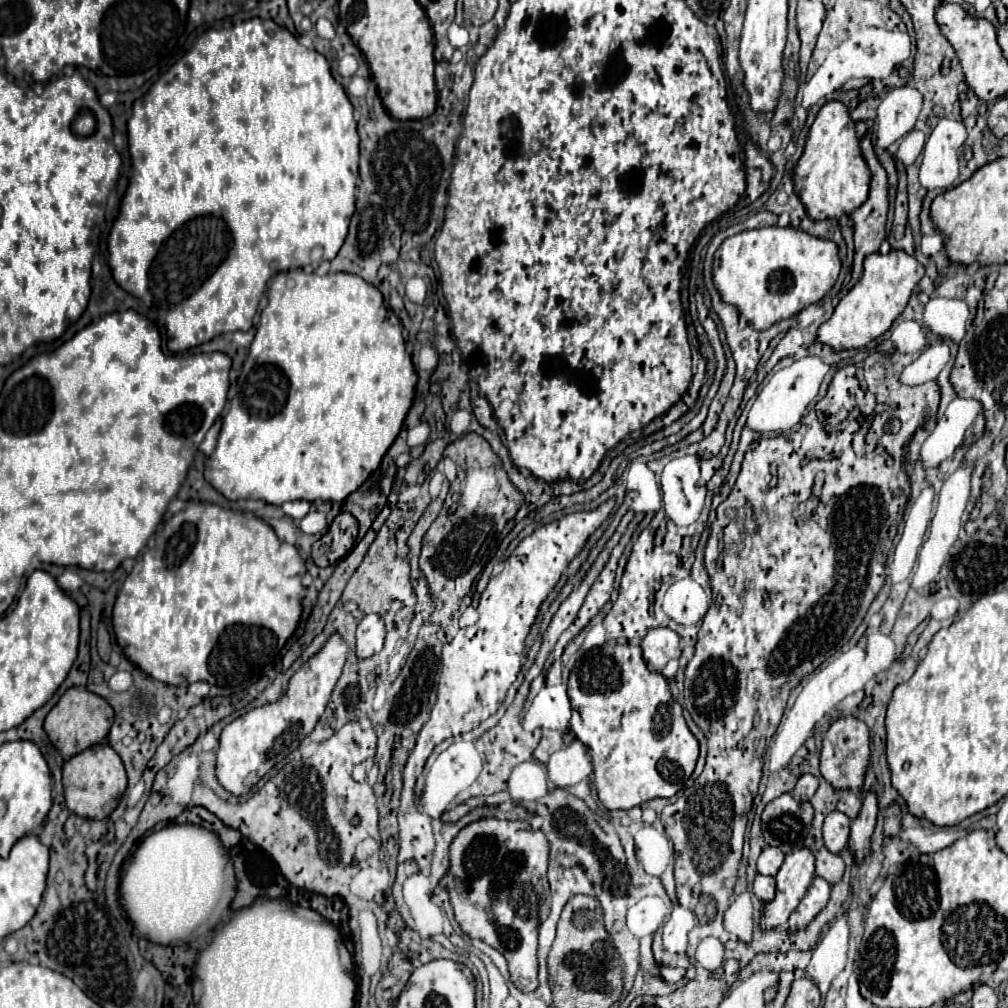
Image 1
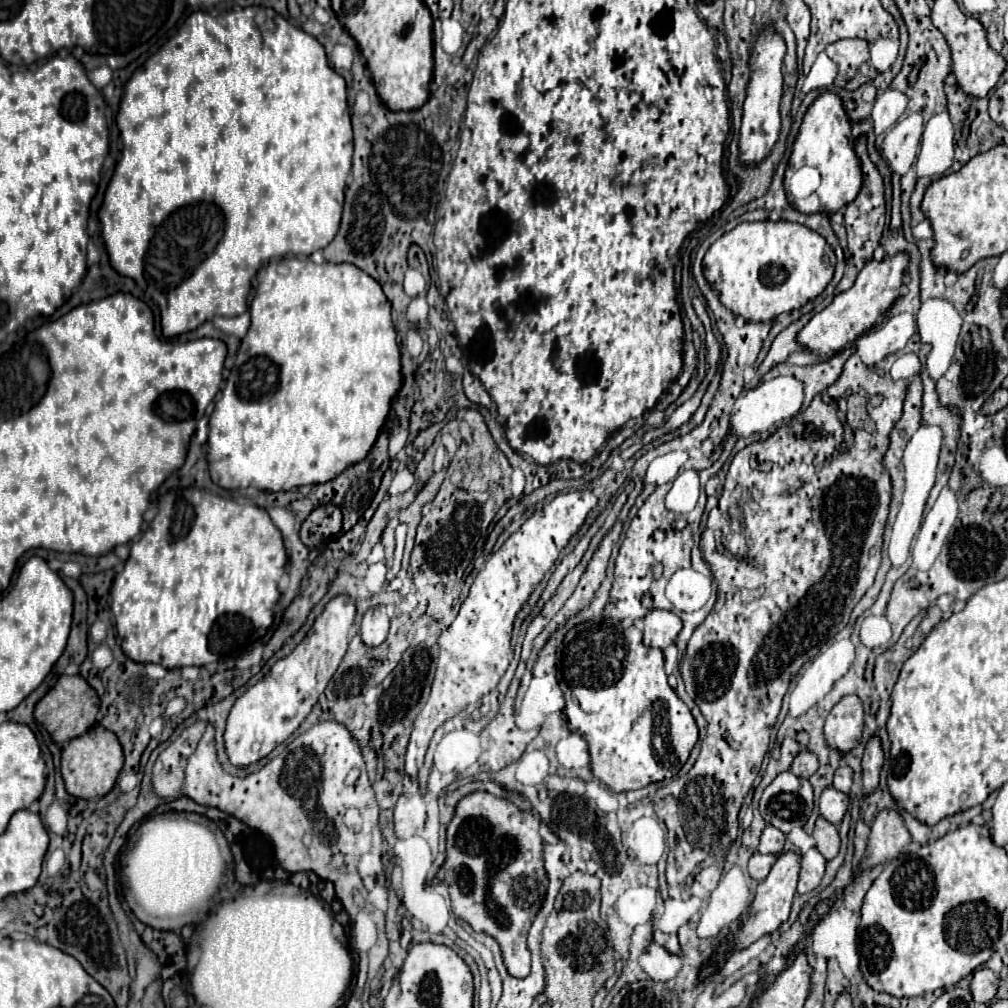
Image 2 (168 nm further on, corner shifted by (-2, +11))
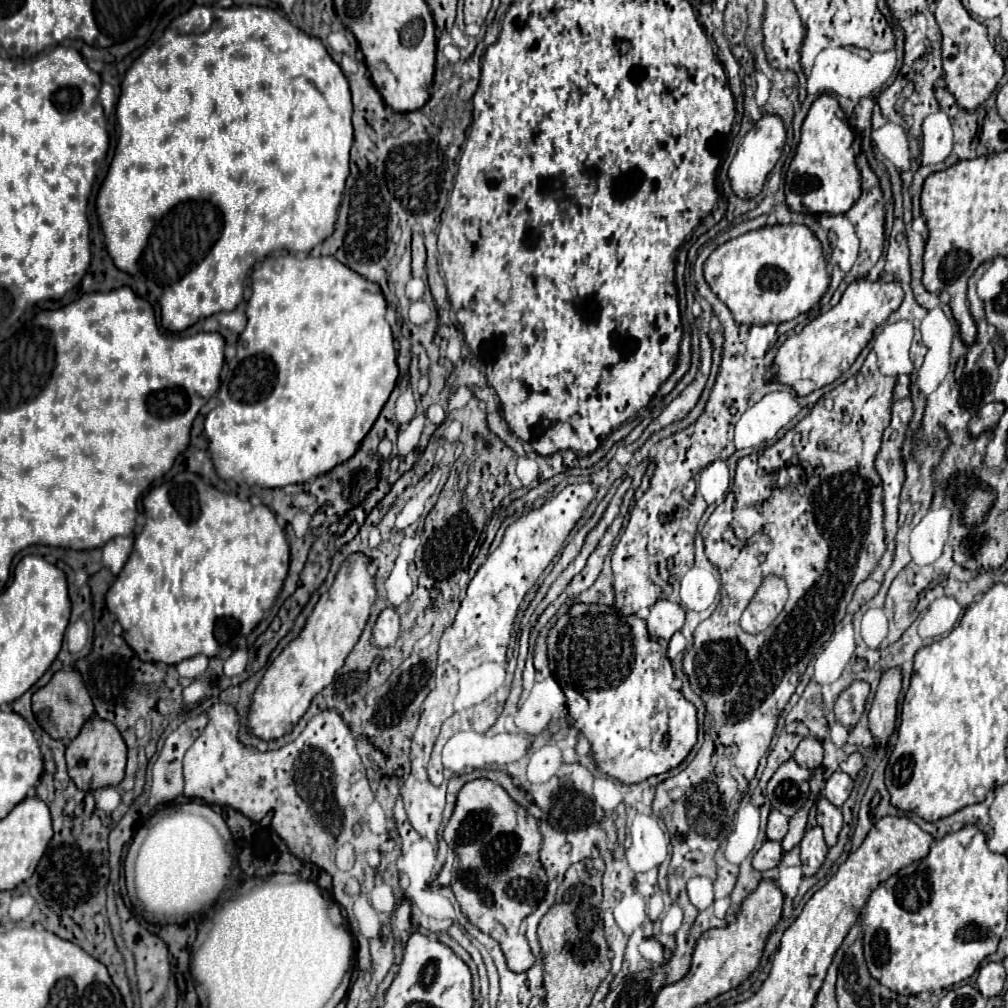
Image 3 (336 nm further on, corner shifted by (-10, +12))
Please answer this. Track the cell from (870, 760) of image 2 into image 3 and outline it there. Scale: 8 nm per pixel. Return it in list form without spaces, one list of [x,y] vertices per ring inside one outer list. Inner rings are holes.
[[[899,668],[887,670],[881,676],[875,702],[869,710],[869,730],[873,734],[875,746],[885,748],[897,720],[897,696],[901,692],[901,672]]]

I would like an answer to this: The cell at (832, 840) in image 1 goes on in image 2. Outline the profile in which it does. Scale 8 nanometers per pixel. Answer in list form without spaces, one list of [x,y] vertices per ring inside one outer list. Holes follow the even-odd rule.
[[[829,785],[821,793],[819,807],[821,807],[821,815],[827,817],[827,821],[831,821],[833,825],[839,825],[847,811],[847,795],[837,791],[833,785]]]

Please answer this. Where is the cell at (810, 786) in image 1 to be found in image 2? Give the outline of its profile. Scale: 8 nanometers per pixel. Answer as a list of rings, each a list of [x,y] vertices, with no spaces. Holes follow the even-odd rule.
[[[801,751],[795,759],[793,759],[793,765],[791,765],[791,771],[797,775],[797,777],[803,777],[803,779],[809,779],[819,767],[819,761],[815,757],[815,753],[811,751]]]

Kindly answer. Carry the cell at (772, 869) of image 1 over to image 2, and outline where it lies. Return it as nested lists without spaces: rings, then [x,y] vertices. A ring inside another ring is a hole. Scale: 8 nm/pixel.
[[[767,825],[767,827],[763,829],[763,835],[761,835],[759,853],[779,855],[779,851],[783,849],[783,845],[785,845],[785,833],[779,831],[779,829],[773,827],[773,825]]]

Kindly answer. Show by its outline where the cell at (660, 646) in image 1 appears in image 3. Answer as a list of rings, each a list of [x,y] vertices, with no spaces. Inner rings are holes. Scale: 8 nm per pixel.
[[[659,600],[647,618],[647,630],[653,638],[671,640],[675,632],[679,632],[685,624],[685,610],[669,600]]]

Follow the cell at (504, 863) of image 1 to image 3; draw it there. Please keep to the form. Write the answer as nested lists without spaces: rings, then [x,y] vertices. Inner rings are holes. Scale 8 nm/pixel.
[[[479,778],[467,782],[461,788],[457,796],[457,806],[453,810],[449,824],[445,826],[443,838],[455,852],[451,890],[455,892],[461,912],[469,918],[473,926],[477,926],[481,932],[487,932],[499,942],[511,972],[527,972],[535,964],[535,956],[529,948],[525,934],[521,934],[521,922],[531,912],[535,912],[535,908],[547,892],[547,872],[539,862],[543,836],[539,832],[537,818],[531,816],[521,804],[517,804],[499,784],[487,778]]]

